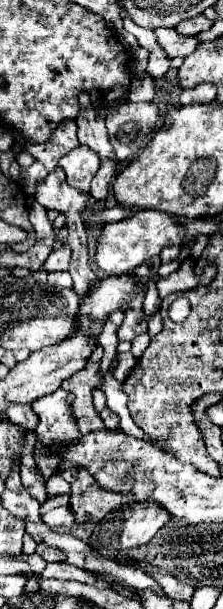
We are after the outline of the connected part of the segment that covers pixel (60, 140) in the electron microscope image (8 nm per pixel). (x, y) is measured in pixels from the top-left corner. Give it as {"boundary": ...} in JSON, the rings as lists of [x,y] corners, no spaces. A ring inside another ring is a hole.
{"boundary":[[[63,121],[53,129],[53,135],[45,143],[31,143],[27,141],[23,145],[23,151],[31,153],[39,163],[45,165],[47,171],[55,169],[55,161],[59,161],[67,151],[77,147],[77,127],[75,123]]]}

